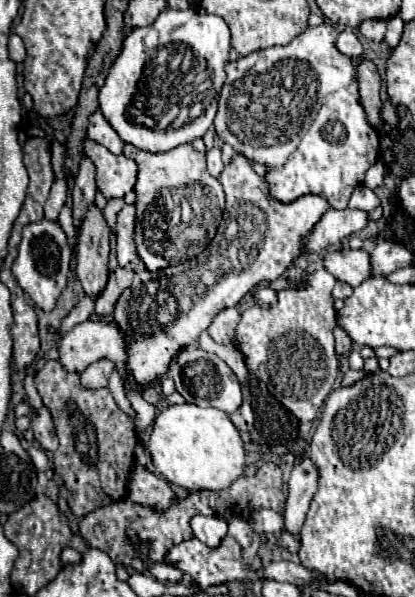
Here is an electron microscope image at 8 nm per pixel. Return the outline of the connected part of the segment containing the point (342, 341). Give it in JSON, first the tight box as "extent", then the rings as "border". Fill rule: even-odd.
{"extent":[335,327,353,355],"border":[[[337,327],[337,329],[335,329],[335,341],[337,341],[335,349],[337,349],[339,355],[345,355],[345,353],[351,351],[351,343],[353,343],[353,341],[349,339],[349,335],[345,335],[343,327]]]}

